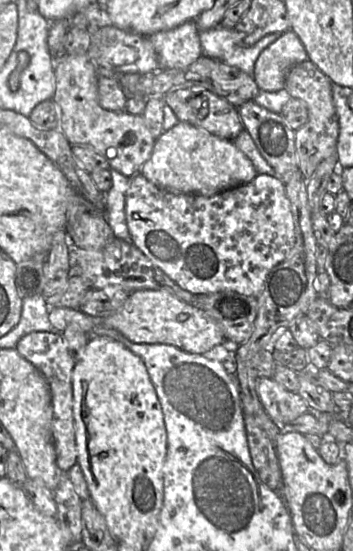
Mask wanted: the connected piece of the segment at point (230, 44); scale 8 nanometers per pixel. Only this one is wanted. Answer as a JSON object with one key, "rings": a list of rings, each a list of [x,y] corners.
{"rings":[[[219,25],[200,31],[201,55],[219,60],[253,76],[255,62],[259,54],[281,34],[271,33],[250,47],[242,47],[236,44],[234,28],[225,28]]]}

